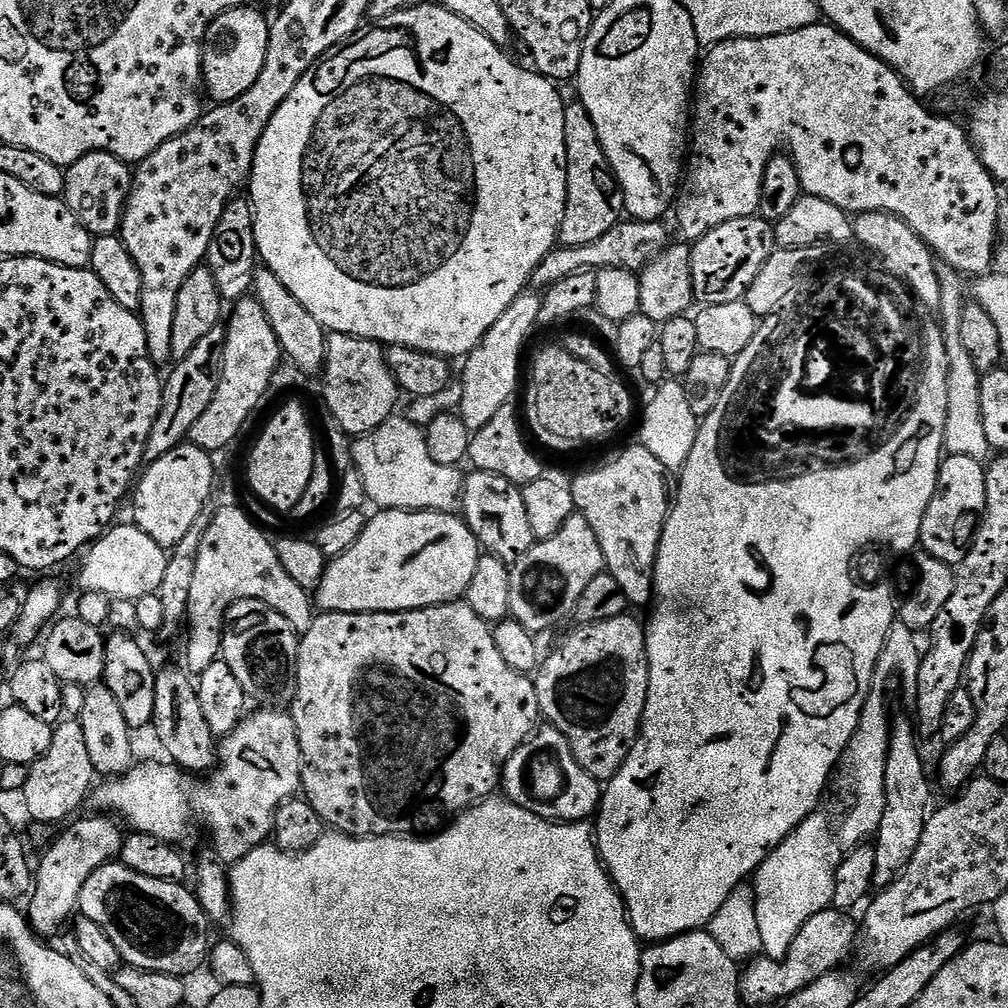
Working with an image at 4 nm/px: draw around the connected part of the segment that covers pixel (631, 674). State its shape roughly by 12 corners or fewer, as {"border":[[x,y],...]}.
{"border":[[582,624],[534,672],[541,717],[613,780],[640,734],[646,628]]}

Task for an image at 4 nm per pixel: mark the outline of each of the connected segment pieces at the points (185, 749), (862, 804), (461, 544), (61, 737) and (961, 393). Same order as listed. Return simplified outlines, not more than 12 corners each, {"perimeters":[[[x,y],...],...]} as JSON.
{"perimeters":[[[157,671],[151,727],[189,774],[218,764],[218,740],[189,673]],[[892,625],[834,776],[754,873],[763,955],[784,960],[832,907],[845,855],[886,810],[892,675],[917,633]],[[380,510],[329,559],[326,612],[455,604],[480,543],[451,512]],[[79,719],[53,727],[22,799],[40,824],[79,813],[97,776]],[[938,271],[948,337],[949,456],[984,462],[981,373],[961,345],[958,273]]]}

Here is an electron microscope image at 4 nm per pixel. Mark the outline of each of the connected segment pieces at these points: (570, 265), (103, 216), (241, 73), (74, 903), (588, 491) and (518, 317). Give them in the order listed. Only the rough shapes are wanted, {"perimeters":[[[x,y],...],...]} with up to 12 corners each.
{"perimeters":[[[663,223],[616,224],[586,246],[553,248],[530,281],[547,290],[602,268],[639,273],[669,247]],[[86,154],[62,199],[93,238],[119,233],[129,165]],[[231,8],[210,26],[202,88],[242,98],[266,64],[269,17]],[[111,815],[73,819],[35,865],[26,915],[59,937],[94,870],[125,838]],[[642,446],[570,480],[633,609],[654,600],[670,473]],[[525,290],[468,353],[458,415],[474,434],[513,399],[541,293]]]}

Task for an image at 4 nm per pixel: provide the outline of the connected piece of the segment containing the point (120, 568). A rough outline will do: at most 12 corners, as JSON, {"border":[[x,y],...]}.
{"border":[[134,522],[87,549],[81,591],[159,593],[169,553]]}

